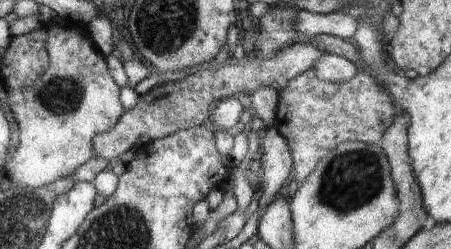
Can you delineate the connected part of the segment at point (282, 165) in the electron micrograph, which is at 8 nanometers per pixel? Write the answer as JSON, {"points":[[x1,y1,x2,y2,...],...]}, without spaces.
{"points":[[274,126,263,128,264,136,261,138,262,155,262,183,259,198,262,202,271,201,279,194,282,184,286,182,291,170,291,154,284,139]]}

